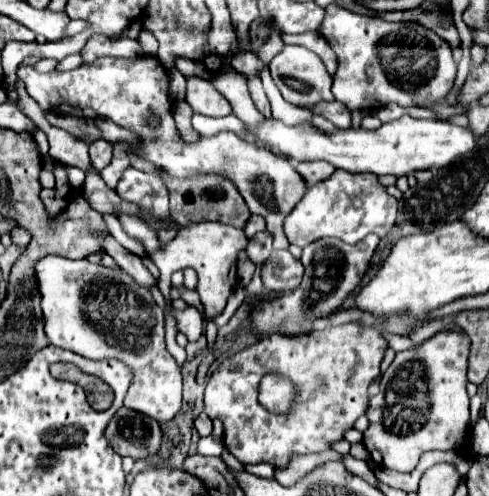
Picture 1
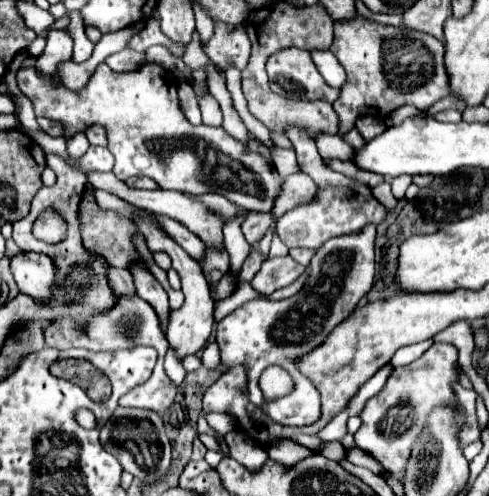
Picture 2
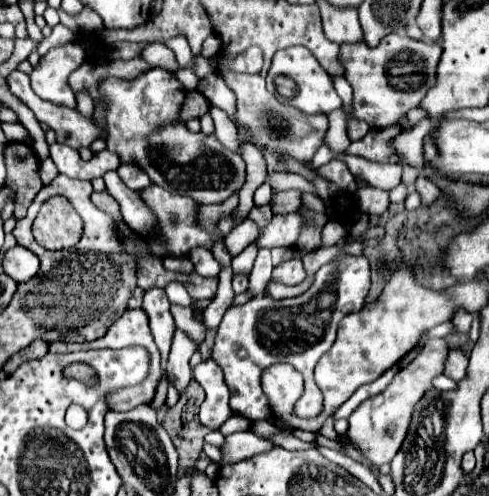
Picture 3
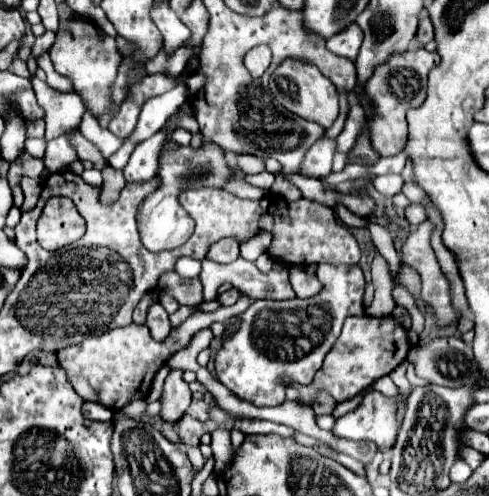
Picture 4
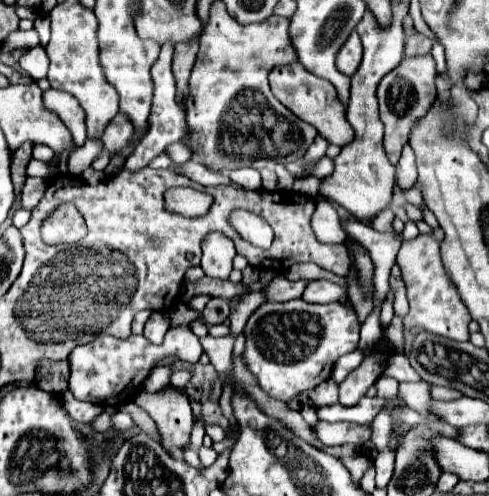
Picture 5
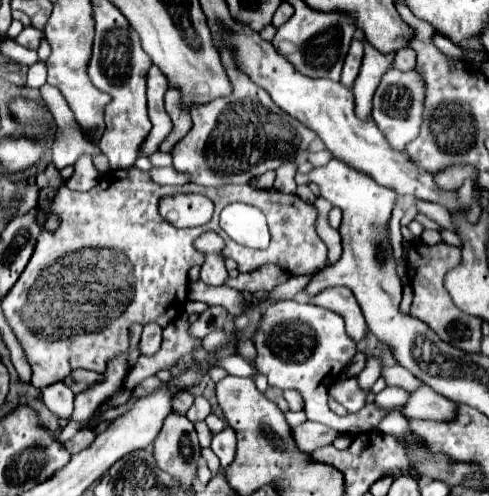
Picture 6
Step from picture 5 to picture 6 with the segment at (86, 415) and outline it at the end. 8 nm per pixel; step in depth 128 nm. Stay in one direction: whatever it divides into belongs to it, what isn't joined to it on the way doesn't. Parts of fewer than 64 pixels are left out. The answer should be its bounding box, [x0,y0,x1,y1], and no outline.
[42,381,74,418]

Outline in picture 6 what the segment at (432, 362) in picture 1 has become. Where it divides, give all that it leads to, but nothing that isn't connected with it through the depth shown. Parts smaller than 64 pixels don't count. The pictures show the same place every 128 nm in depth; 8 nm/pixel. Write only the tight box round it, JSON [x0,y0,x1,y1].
[292,422,340,452]

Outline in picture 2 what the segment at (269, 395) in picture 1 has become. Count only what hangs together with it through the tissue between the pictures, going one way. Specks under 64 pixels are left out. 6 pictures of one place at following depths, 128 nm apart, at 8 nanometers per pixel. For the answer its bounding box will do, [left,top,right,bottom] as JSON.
[216,226,376,426]

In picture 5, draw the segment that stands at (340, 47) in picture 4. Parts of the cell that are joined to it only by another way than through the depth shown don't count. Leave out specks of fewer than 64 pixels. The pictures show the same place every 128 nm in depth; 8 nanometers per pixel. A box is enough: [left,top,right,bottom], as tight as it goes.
[336,32,362,76]

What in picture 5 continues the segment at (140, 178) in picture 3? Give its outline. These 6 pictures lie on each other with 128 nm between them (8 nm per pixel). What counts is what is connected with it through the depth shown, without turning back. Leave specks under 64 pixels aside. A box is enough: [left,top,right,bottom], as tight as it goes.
[124,42,262,190]

